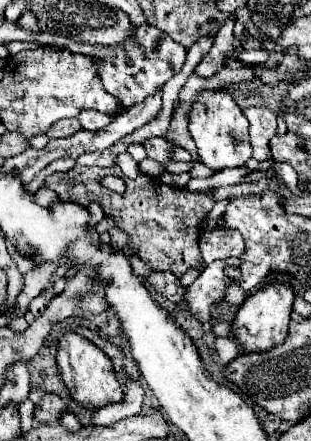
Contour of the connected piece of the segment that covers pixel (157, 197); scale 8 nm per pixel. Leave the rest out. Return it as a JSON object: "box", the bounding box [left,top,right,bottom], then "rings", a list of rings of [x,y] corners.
{"box":[48,166,214,278],"rings":[[[74,166],[68,172],[60,172],[60,178],[58,176],[48,178],[48,186],[56,190],[64,202],[70,200],[82,206],[88,206],[90,202],[98,202],[104,210],[104,216],[112,218],[114,224],[130,236],[132,252],[140,256],[142,262],[148,264],[152,270],[172,272],[176,278],[182,278],[192,268],[202,272],[206,264],[198,248],[198,236],[200,236],[200,228],[204,226],[206,214],[214,206],[212,190],[206,188],[200,192],[190,192],[186,188],[162,184],[158,178],[140,172],[136,180],[124,178],[126,192],[116,194],[100,184],[100,180],[110,174],[122,176],[118,166],[110,166],[110,168]]]}

